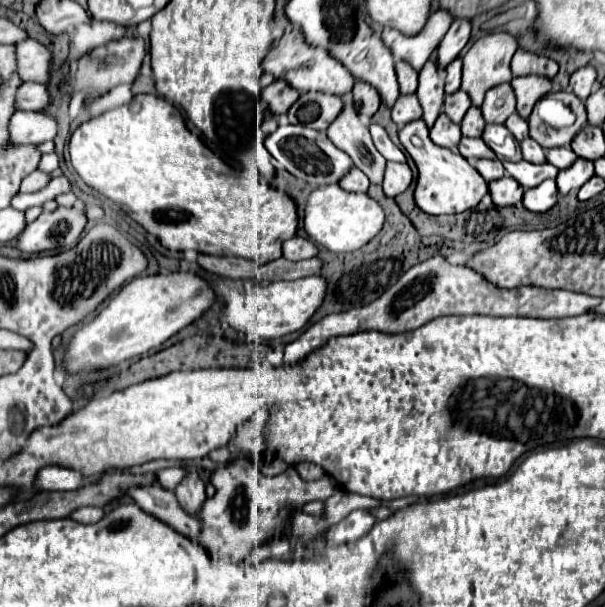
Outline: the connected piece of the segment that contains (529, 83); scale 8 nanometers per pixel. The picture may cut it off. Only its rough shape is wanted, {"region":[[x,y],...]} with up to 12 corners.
{"region":[[537,75],[515,77],[517,113],[527,119],[533,105],[551,91]]}

